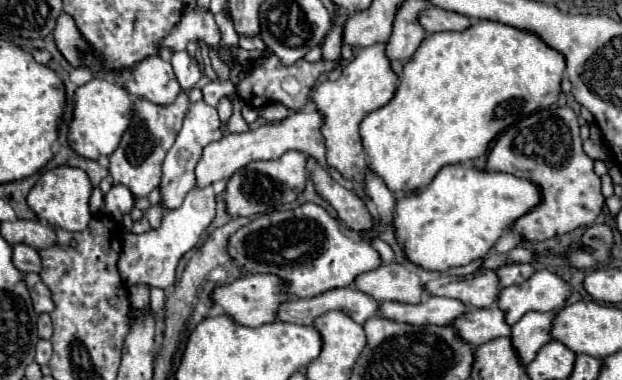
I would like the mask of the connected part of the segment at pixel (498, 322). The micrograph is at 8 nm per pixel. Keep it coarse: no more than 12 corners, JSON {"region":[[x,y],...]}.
{"region":[[499,306],[473,308],[457,318],[459,334],[475,348],[511,336]]}

